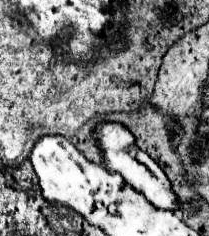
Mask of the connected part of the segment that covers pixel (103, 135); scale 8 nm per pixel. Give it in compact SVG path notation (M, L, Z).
M103 121L103 123L95 125L91 135L97 141L97 147L99 147L99 153L101 153L101 163L105 165L105 169L109 173L119 173L123 177L125 185L129 185L137 193L141 193L155 209L165 209L165 211L177 211L179 209L177 195L173 193L171 183L165 177L163 169L145 151L141 151L135 145L135 137L131 135L131 131L125 125L113 123L113 121Z

